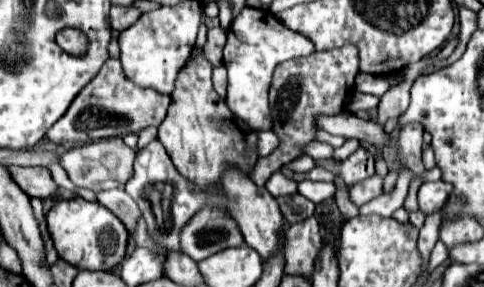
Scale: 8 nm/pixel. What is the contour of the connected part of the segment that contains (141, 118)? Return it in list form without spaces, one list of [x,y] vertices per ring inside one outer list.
[[[109,59],[101,67],[101,71],[95,75],[95,79],[89,85],[85,85],[83,91],[73,99],[67,113],[47,131],[47,137],[53,143],[63,143],[63,141],[85,143],[85,141],[97,141],[97,139],[109,139],[109,137],[125,137],[149,125],[155,125],[155,127],[161,125],[169,103],[171,103],[169,95],[133,85],[125,77],[121,69],[121,61]]]

